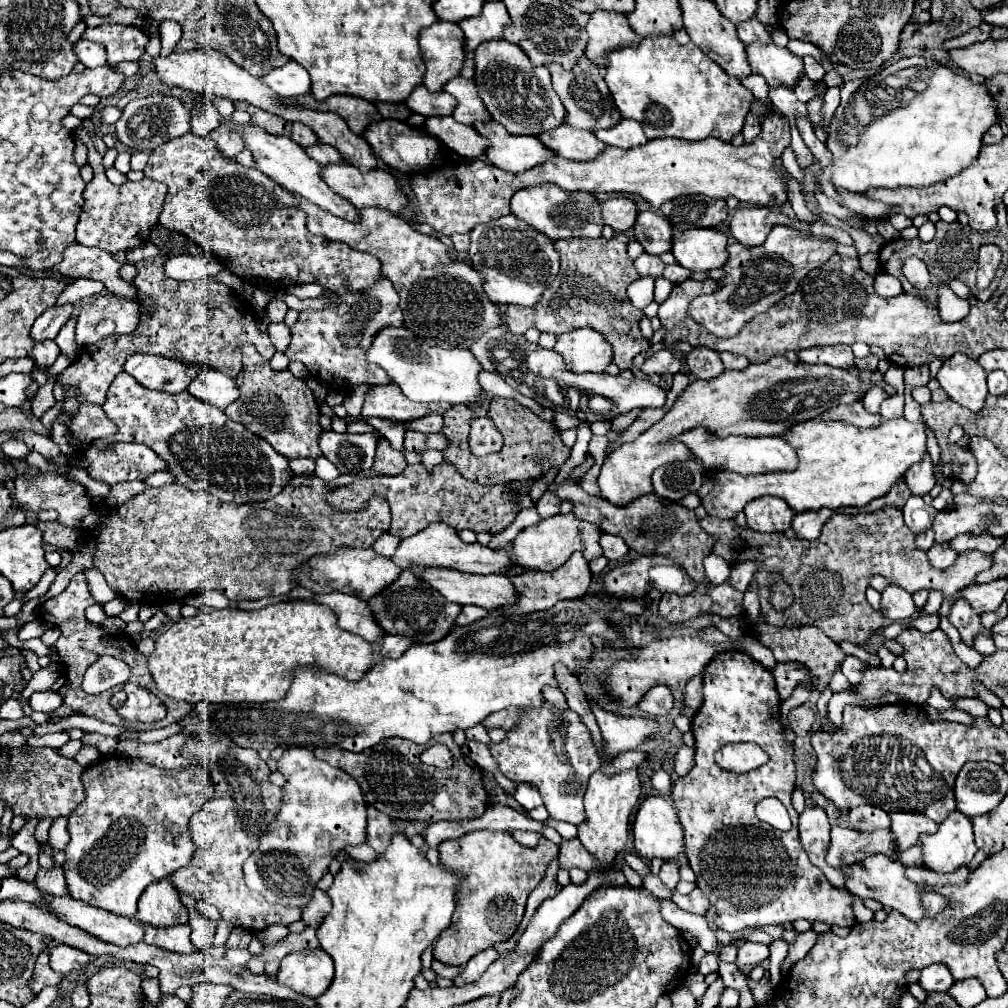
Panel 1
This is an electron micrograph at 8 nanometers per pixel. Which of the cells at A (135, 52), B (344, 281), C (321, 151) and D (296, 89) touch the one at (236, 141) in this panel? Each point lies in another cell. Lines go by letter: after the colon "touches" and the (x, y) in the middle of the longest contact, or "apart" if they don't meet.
A: apart
B: touches (219, 149)
C: apart
D: apart

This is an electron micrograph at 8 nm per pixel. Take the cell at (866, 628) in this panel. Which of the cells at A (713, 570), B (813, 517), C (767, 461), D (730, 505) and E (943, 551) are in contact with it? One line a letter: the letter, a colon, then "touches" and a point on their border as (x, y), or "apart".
A: touches (722, 558)
B: touches (820, 532)
C: apart
D: touches (719, 518)
E: touches (936, 566)

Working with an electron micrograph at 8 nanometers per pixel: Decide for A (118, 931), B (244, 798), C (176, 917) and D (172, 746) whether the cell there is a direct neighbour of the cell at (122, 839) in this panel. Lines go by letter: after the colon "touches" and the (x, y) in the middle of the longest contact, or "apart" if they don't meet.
A: touches (99, 907)
B: touches (195, 813)
C: touches (142, 894)
D: touches (151, 763)

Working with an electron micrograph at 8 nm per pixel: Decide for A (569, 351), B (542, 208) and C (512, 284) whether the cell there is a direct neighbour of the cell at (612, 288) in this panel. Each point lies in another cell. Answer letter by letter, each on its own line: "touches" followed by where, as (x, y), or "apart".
A: touches (595, 330)
B: touches (578, 237)
C: touches (547, 287)

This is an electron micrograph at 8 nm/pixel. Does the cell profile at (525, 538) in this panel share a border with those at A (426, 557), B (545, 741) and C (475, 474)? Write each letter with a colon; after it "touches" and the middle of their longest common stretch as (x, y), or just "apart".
A: touches (510, 556)
B: apart
C: apart

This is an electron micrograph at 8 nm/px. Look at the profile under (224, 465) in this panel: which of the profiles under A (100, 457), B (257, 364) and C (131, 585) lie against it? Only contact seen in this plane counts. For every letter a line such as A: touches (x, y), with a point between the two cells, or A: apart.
A: touches (134, 442)
B: touches (257, 434)
C: touches (232, 501)

